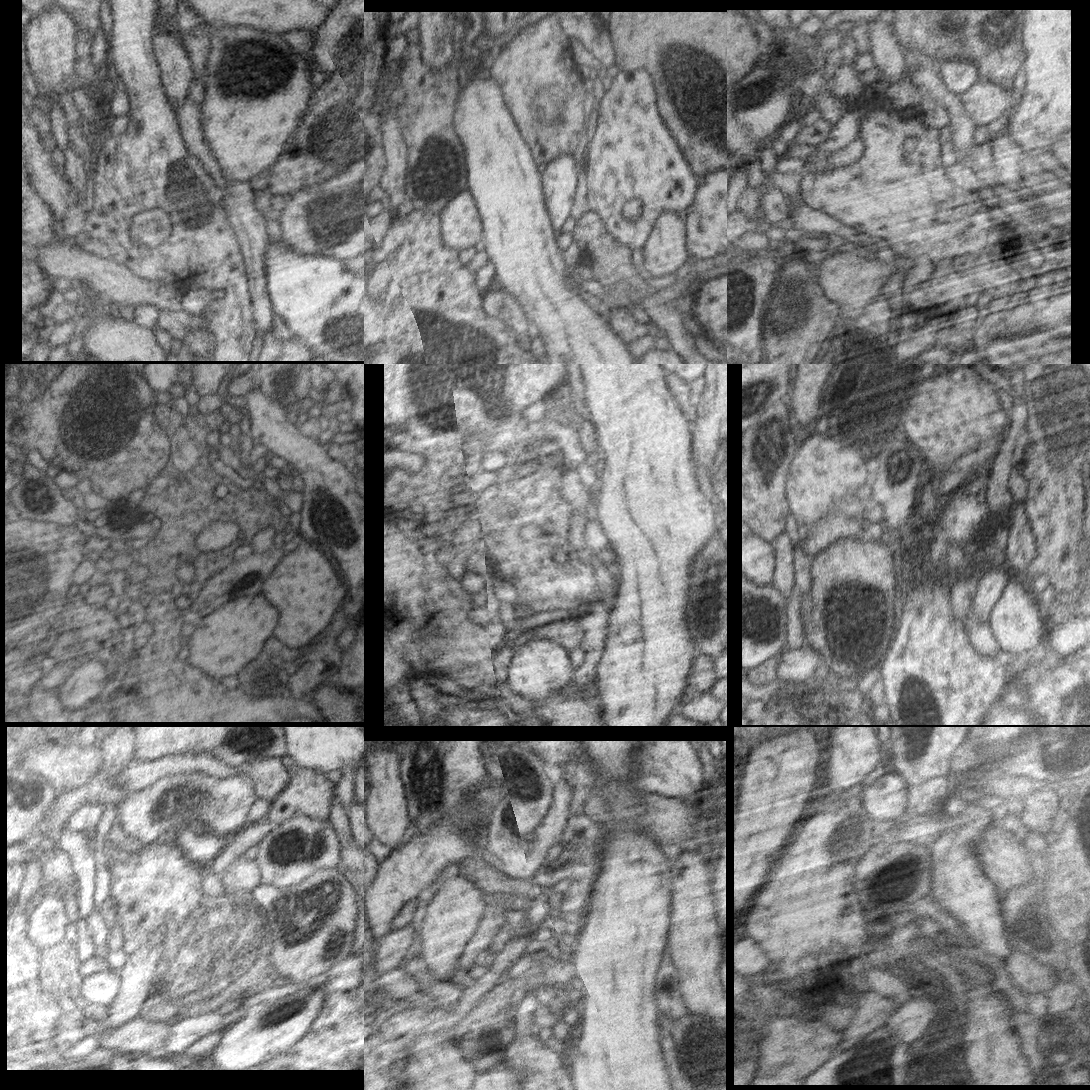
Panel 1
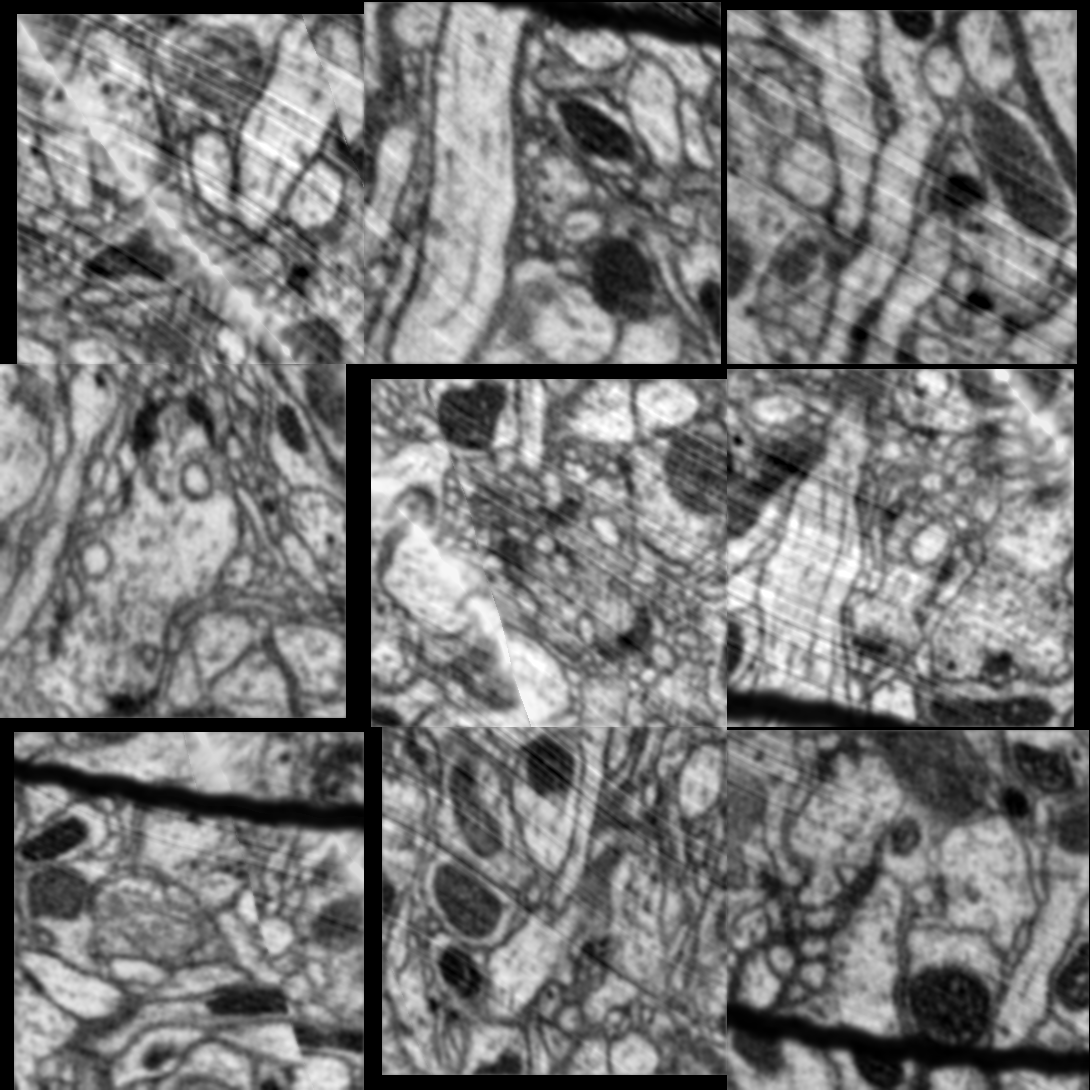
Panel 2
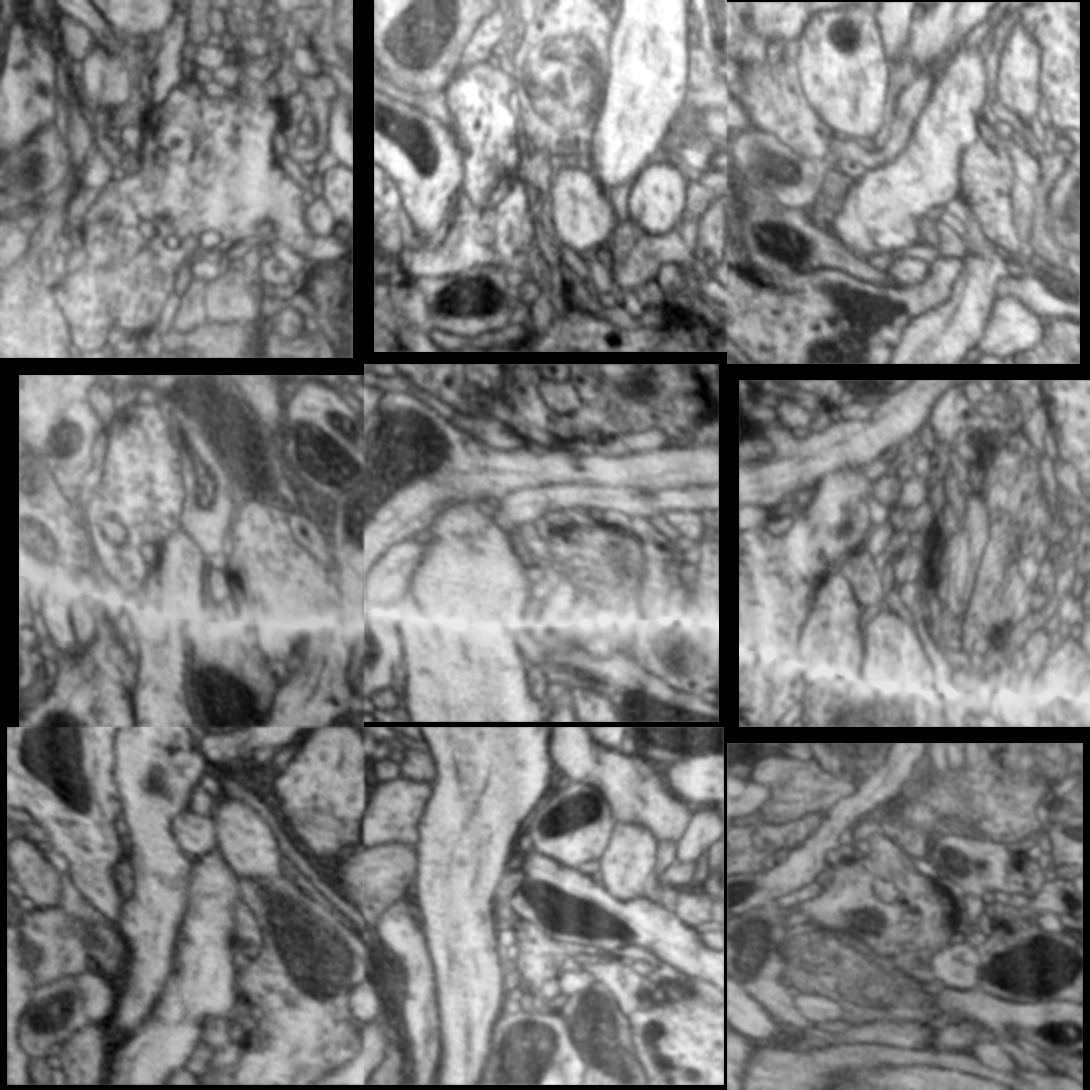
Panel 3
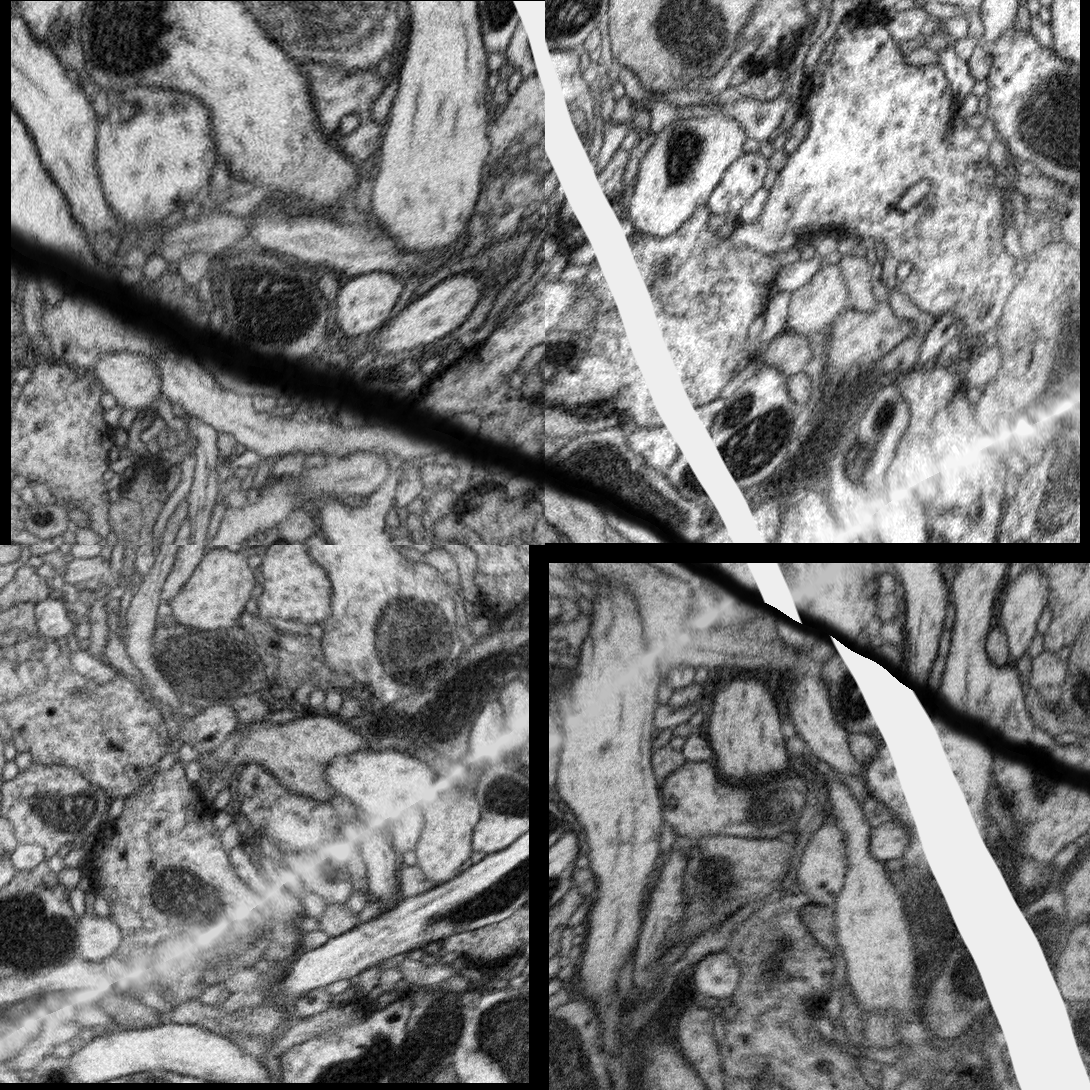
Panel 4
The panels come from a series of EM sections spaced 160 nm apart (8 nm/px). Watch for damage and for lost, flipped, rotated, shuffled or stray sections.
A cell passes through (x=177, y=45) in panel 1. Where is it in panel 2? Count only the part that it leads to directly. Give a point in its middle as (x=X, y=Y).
(x=621, y=736)

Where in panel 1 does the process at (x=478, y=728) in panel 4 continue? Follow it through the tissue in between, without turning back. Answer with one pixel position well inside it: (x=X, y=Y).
(x=541, y=669)

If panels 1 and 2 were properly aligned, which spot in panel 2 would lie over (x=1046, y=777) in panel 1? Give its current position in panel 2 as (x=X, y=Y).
(x=771, y=46)

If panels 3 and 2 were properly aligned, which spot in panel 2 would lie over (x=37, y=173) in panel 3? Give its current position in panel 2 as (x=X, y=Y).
(x=33, y=498)

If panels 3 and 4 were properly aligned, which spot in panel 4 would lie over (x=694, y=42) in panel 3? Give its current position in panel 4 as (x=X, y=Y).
(x=378, y=161)

